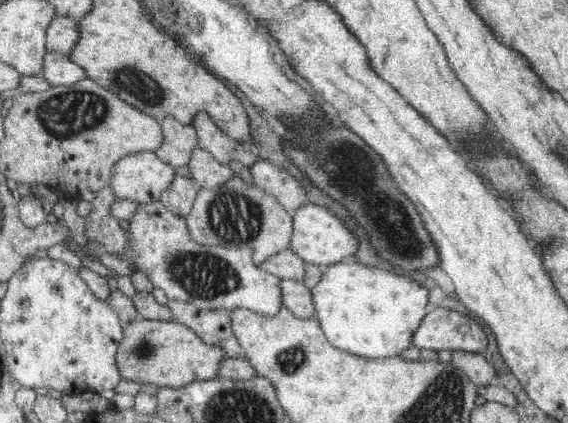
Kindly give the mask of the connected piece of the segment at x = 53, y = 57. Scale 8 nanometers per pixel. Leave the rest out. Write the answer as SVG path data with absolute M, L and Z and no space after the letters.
M47 51L44 55L41 75L51 86L69 86L87 78L83 68L73 63L69 55L56 51Z

